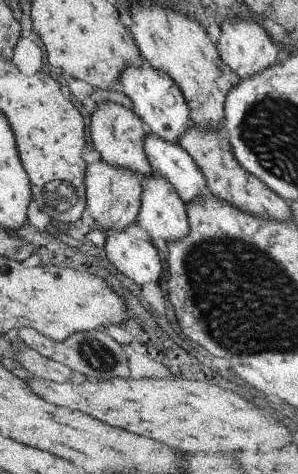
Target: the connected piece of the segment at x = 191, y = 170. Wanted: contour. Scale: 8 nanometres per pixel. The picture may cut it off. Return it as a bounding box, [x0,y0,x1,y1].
[143,134,207,205]

